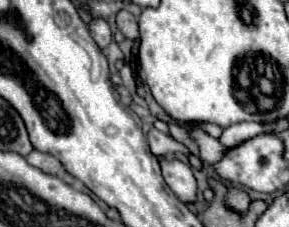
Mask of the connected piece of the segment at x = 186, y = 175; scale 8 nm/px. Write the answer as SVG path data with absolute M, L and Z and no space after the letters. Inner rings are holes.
M163 158L161 172L167 186L175 192L175 196L183 202L195 202L197 198L197 184L189 164L181 162L179 158Z

